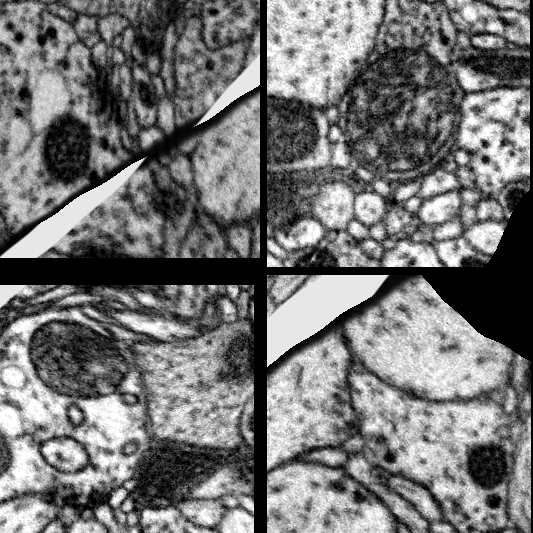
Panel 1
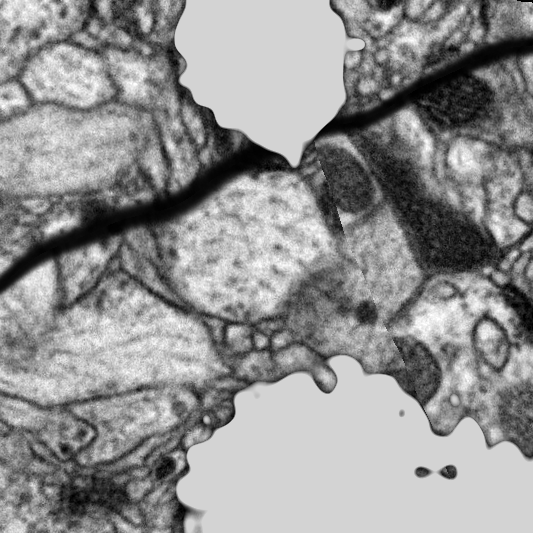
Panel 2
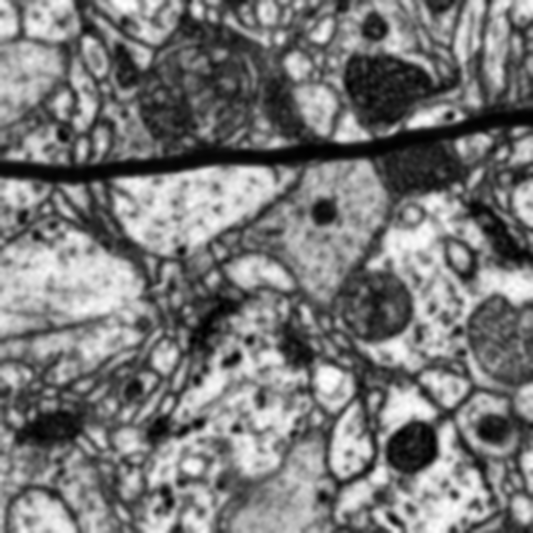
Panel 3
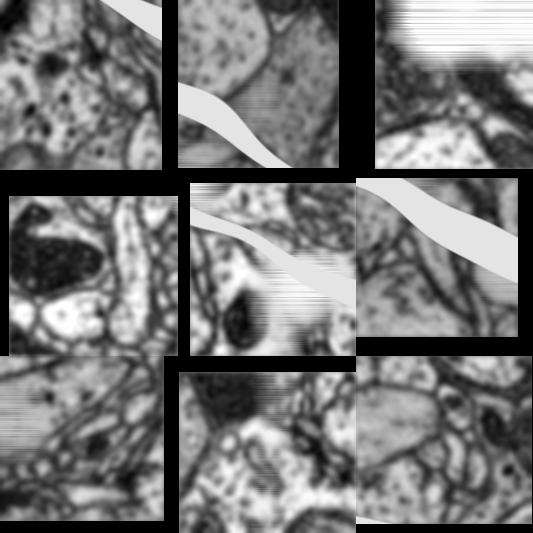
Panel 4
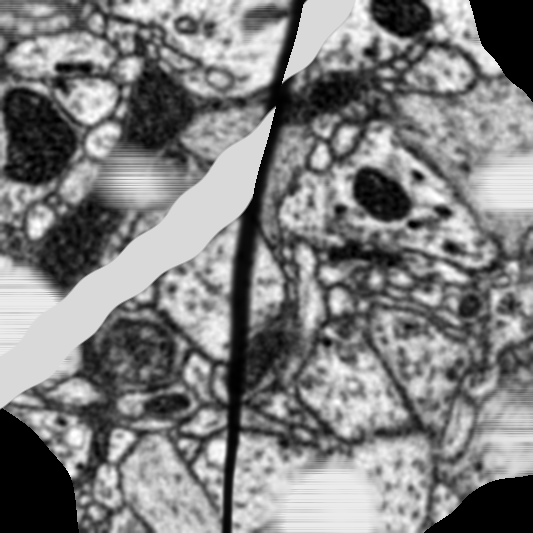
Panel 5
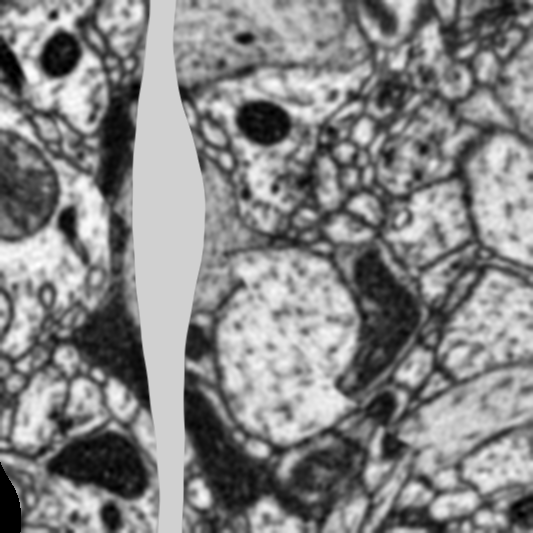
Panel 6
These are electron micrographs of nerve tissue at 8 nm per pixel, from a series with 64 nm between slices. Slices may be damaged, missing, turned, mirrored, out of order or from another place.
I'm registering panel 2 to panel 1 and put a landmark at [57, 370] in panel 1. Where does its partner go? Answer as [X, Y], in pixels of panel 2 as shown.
[419, 379]

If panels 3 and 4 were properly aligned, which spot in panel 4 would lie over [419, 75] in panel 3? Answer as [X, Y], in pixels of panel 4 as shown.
[78, 248]

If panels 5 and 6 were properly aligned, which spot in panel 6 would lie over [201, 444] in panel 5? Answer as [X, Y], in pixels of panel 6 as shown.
[443, 372]

